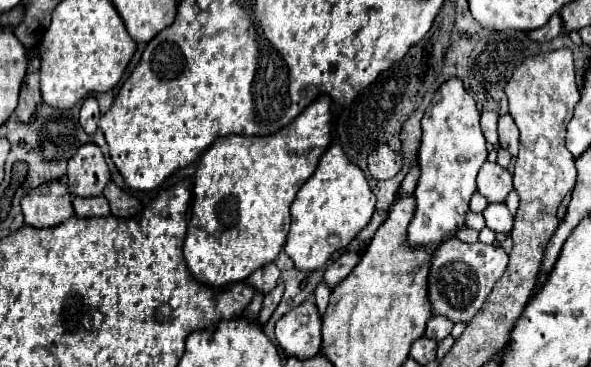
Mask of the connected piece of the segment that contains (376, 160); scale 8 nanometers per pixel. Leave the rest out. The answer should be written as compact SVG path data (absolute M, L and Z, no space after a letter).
M384 143L376 147L372 155L368 155L368 169L376 179L390 179L402 169L402 153Z

